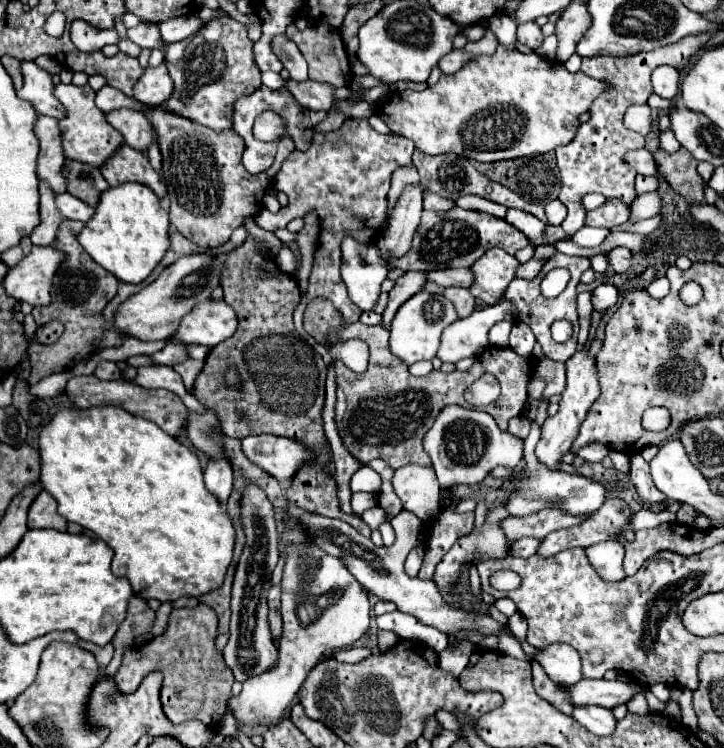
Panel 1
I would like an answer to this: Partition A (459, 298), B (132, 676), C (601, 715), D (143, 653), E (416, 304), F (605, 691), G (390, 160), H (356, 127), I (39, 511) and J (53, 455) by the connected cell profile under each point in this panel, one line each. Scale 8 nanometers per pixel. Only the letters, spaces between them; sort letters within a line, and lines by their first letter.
A
B D
C
E
F
G H
I
J

